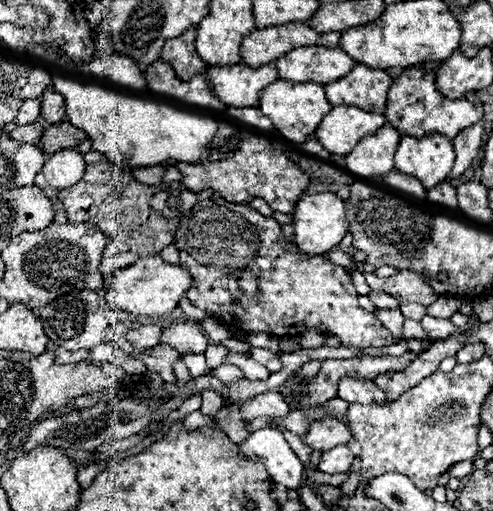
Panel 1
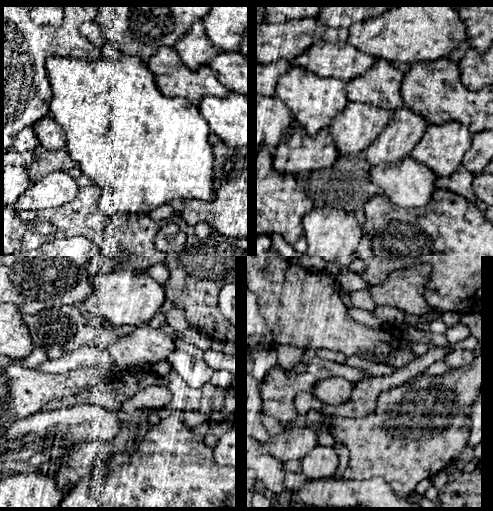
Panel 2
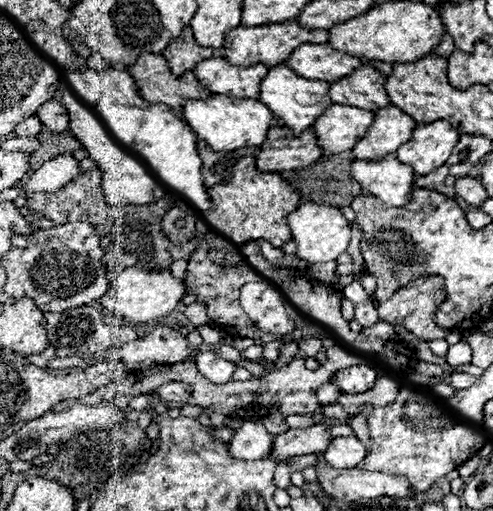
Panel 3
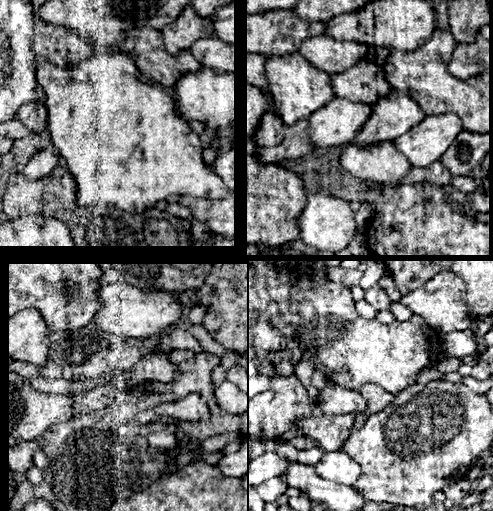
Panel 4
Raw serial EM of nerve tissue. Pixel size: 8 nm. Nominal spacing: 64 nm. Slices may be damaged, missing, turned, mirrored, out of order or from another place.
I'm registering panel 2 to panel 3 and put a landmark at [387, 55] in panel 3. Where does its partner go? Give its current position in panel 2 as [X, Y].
[403, 55]

